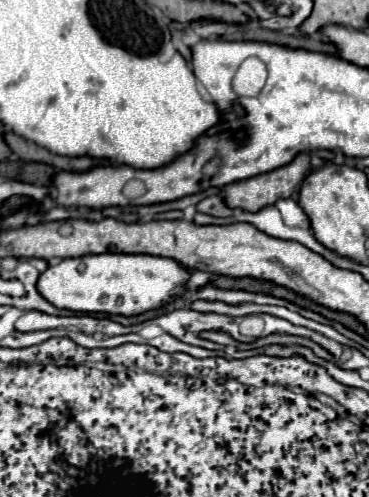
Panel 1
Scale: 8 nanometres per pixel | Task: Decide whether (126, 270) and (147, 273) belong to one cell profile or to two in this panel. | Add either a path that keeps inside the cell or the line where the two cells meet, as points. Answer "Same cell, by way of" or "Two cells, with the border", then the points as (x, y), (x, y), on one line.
Same cell, by way of (138, 264)

